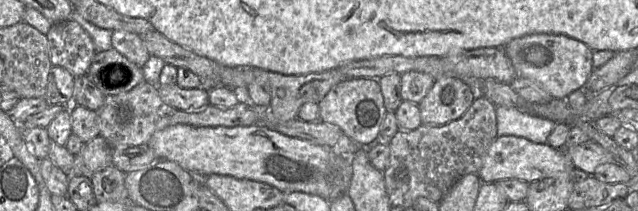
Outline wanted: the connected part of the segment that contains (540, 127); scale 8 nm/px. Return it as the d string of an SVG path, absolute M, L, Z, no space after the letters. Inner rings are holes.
M496 106L497 135L524 137L534 143L544 144L557 123L533 116L517 108Z

